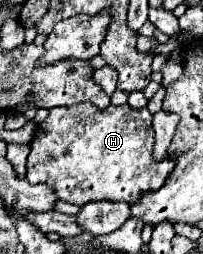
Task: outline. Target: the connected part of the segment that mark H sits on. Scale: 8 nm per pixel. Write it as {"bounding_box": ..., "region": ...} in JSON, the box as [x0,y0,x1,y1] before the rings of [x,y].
{"bounding_box":[27,103,175,205],"region":[[[79,103],[75,107],[53,107],[49,117],[37,127],[33,141],[29,143],[31,153],[27,157],[27,181],[45,183],[55,187],[61,201],[73,205],[85,205],[91,201],[125,201],[129,205],[137,203],[145,193],[163,187],[167,175],[175,167],[173,159],[155,163],[153,159],[153,125],[151,113],[143,109],[131,109],[129,105],[99,111],[91,103]]]}

